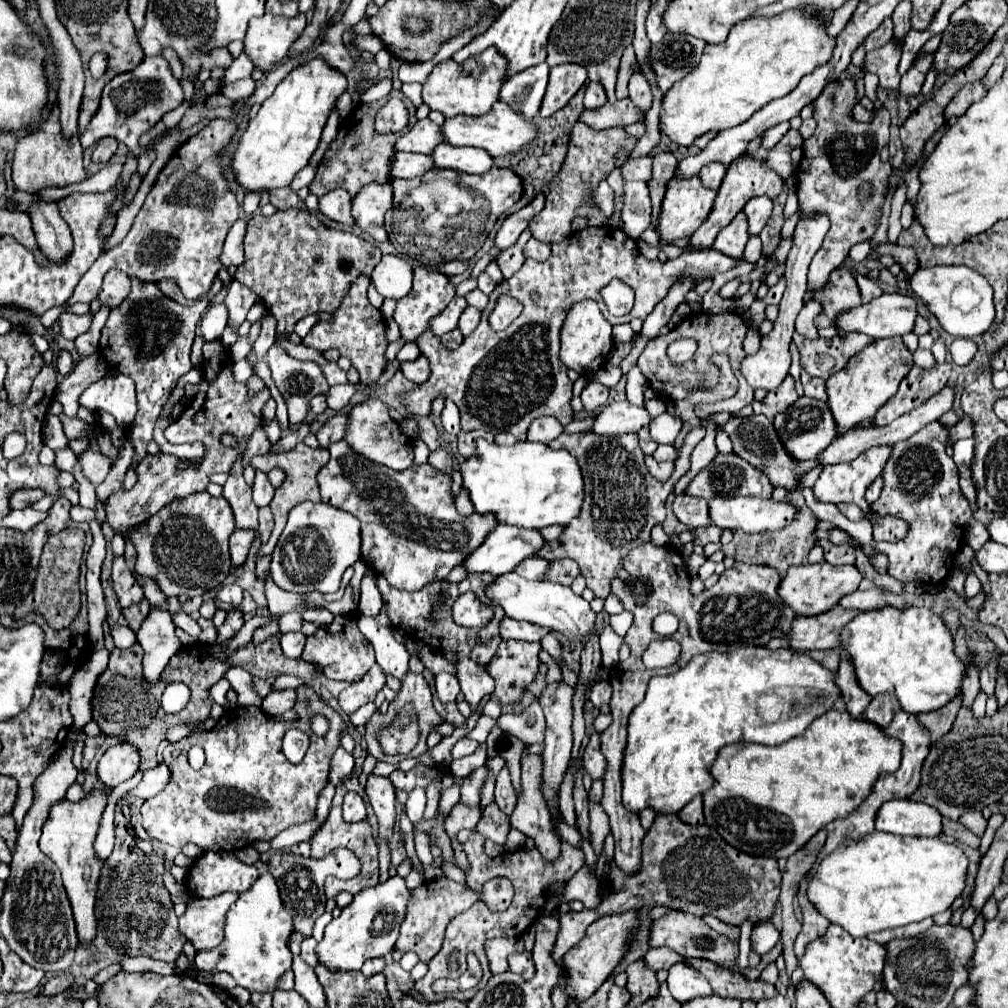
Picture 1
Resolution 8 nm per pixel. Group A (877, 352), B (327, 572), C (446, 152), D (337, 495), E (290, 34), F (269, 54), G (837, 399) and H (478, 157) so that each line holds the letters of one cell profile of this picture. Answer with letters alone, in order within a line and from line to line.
A G
B
C H
D
E F

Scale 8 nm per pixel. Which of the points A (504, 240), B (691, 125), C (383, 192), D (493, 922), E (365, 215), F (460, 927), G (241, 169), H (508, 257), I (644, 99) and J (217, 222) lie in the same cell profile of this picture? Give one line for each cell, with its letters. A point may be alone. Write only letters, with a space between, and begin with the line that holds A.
A
B
C E
D F
G
H
I
J

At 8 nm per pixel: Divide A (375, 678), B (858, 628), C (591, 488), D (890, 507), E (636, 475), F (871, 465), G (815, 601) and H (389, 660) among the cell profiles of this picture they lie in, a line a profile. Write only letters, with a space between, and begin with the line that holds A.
A
B
C E
D
F
G
H

